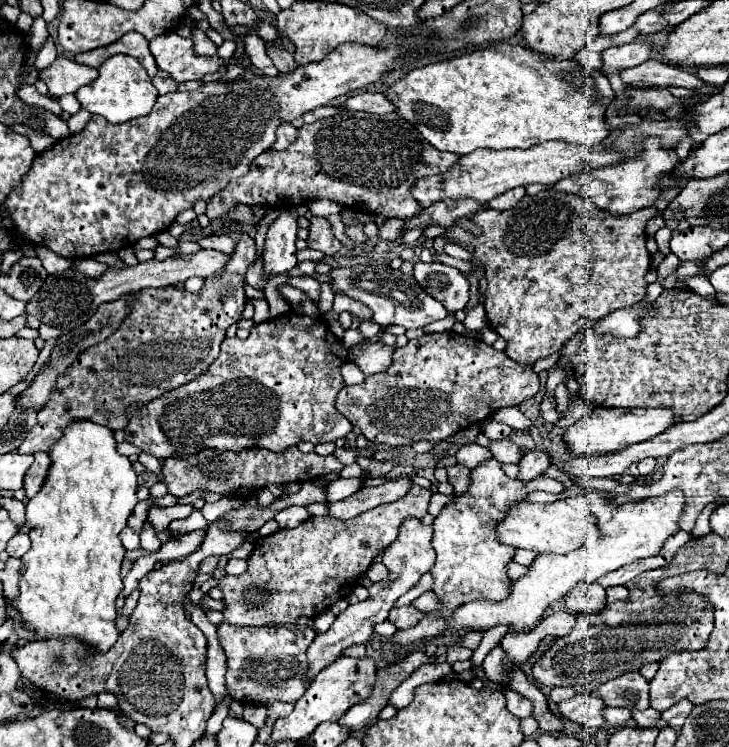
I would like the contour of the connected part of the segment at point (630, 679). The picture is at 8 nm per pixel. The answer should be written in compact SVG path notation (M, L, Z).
M628 673L600 685L600 697L610 707L626 707L626 709L650 707L648 681L640 673Z

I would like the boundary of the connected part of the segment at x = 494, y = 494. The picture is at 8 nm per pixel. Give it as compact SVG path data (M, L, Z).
M490 459L488 463L472 469L472 483L468 493L454 497L454 503L450 503L434 519L432 547L436 551L436 563L432 565L430 573L434 577L432 591L436 593L436 599L442 603L442 607L426 615L452 617L452 613L464 603L476 599L498 603L510 595L512 579L506 573L506 565L512 561L516 549L498 541L496 527L506 519L506 513L514 503L524 501L526 495L536 489L554 489L554 493L564 491L560 481L546 475L530 483L510 479L502 471L502 463L496 459Z

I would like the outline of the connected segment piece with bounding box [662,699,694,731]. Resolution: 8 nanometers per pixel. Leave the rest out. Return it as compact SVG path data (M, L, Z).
M688 699L678 701L674 707L670 707L670 709L662 711L662 721L664 721L668 727L672 727L672 729L676 729L676 731L678 731L678 729L684 725L686 717L690 715L692 707L694 707L694 705L692 705Z

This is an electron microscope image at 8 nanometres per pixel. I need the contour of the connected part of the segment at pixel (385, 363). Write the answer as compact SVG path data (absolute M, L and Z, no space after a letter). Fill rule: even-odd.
M382 341L368 343L364 347L354 345L348 349L348 361L356 363L366 377L386 371L392 365L392 355L394 355L394 347L388 347Z

